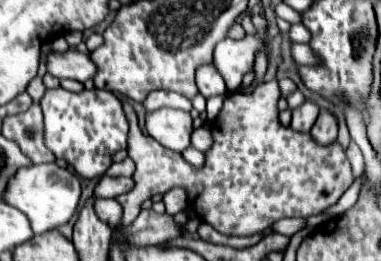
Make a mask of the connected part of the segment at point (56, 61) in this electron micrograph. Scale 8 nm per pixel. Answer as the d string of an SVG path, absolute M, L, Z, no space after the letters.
M69 49L63 55L53 51L49 53L47 73L55 75L57 79L75 79L85 83L87 79L95 79L97 65L91 61L91 55L81 53L77 49Z

